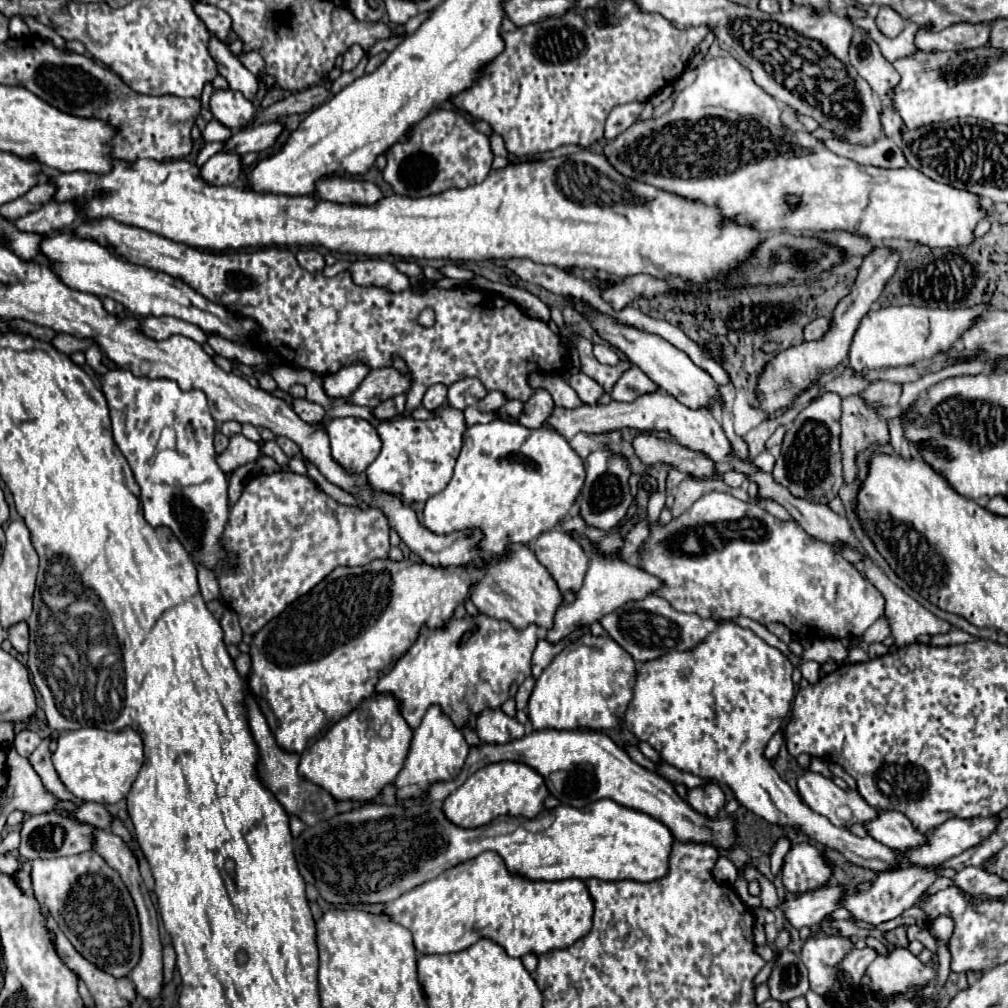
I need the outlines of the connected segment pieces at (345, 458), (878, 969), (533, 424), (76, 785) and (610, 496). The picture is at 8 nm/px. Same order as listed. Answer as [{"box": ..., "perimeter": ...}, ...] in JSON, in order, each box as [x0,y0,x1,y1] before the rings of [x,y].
[{"box":[327,418,381,474],"perimeter":[[[335,418],[327,424],[327,434],[331,438],[333,458],[357,474],[363,474],[381,450],[377,428],[363,418]]]},{"box":[867,950,937,998],"perimeter":[[[893,950],[887,958],[877,956],[869,964],[867,974],[871,976],[873,990],[887,998],[911,986],[917,986],[929,980],[937,980],[935,964],[931,960],[923,964],[909,950]]]},{"box":[495,388,553,428],"perimeter":[[[535,388],[531,400],[525,402],[525,408],[519,416],[509,416],[507,412],[501,412],[501,410],[495,410],[495,414],[499,414],[507,422],[517,422],[527,428],[541,428],[547,416],[551,414],[551,410],[553,410],[551,394],[545,388]]]},{"box":[53,728,143,804],"perimeter":[[[79,728],[57,740],[53,766],[71,794],[99,804],[117,804],[127,796],[143,766],[143,740],[133,728],[107,732],[101,728]]]},{"box":[579,448,633,530],"perimeter":[[[609,448],[595,450],[585,460],[585,468],[587,468],[587,480],[585,480],[581,496],[579,496],[581,516],[585,518],[585,522],[589,526],[595,526],[595,528],[601,528],[601,530],[609,530],[625,516],[627,508],[631,506],[633,496],[629,492],[629,482],[627,482],[631,470],[623,466],[621,454],[615,454]]]}]

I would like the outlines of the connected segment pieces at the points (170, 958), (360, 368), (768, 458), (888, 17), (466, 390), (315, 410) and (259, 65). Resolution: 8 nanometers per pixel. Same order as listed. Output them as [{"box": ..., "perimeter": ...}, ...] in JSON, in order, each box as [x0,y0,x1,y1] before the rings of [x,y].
[{"box":[163,944,175,984],"perimeter":[[[167,944],[163,948],[163,966],[165,966],[165,984],[167,984],[167,982],[171,982],[173,970],[175,970],[175,950],[171,944]]]},{"box":[325,364,371,398],"perimeter":[[[351,364],[351,368],[341,368],[335,376],[325,376],[325,392],[331,398],[347,398],[369,372],[371,368],[367,368],[367,364]]]},{"box":[753,452,775,472],"perimeter":[[[763,452],[763,454],[759,454],[759,456],[753,458],[753,464],[759,466],[761,470],[765,470],[765,472],[771,472],[773,470],[773,464],[775,464],[775,458],[771,454]]]},{"box":[875,6,905,38],"perimeter":[[[881,6],[879,14],[875,18],[875,24],[887,38],[895,38],[905,28],[905,20],[893,8],[887,8],[887,6]]]},{"box":[447,378,487,410],"perimeter":[[[463,378],[449,386],[447,398],[453,408],[465,410],[467,406],[475,406],[485,396],[487,396],[487,388],[483,388],[483,382],[479,378]]]},{"box":[293,398,325,424],"perimeter":[[[297,398],[297,400],[293,400],[293,410],[297,412],[297,416],[299,416],[301,420],[311,422],[311,424],[321,422],[323,416],[325,416],[325,408],[319,406],[319,404],[315,404],[315,402],[311,402],[311,400],[307,400],[307,398]]]},{"box":[239,52,263,74],"perimeter":[[[241,52],[239,54],[239,60],[243,62],[243,66],[247,68],[247,70],[251,70],[253,74],[261,74],[261,70],[263,70],[263,58],[257,54],[257,52]]]}]

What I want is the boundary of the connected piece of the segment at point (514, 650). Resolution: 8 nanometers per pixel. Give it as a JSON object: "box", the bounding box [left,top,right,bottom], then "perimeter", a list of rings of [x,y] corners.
{"box":[377,612,539,728],"perimeter":[[[483,612],[479,616],[465,616],[461,620],[453,618],[441,630],[431,630],[427,626],[421,628],[415,644],[395,662],[389,674],[385,674],[377,682],[377,692],[391,692],[401,702],[401,714],[411,728],[417,728],[421,718],[425,716],[431,704],[439,704],[443,712],[455,722],[455,726],[463,728],[469,722],[471,714],[479,714],[483,708],[499,708],[505,700],[515,696],[513,692],[523,684],[527,676],[531,676],[531,656],[539,640],[539,628],[529,624],[523,630],[513,628],[509,622],[495,620]]]}

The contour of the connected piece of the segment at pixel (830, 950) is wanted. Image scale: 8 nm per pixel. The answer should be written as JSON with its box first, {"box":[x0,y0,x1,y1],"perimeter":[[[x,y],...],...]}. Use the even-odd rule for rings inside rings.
{"box":[801,936,853,994],"perimeter":[[[809,936],[801,950],[801,960],[809,970],[811,990],[817,994],[831,994],[833,982],[843,978],[837,970],[837,964],[853,948],[853,942],[845,936]]]}

